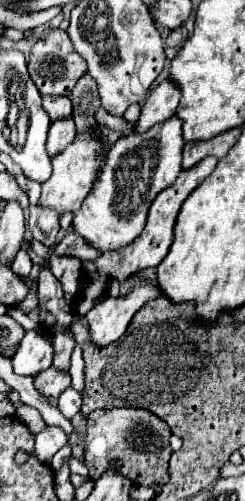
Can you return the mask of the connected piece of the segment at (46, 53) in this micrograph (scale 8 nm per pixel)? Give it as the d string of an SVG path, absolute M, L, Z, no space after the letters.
M56 28L56 30L42 34L40 40L32 46L30 60L28 60L28 72L42 96L46 96L46 94L70 96L70 90L74 90L78 78L82 78L82 74L86 74L86 62L82 62L82 58L72 48L68 34L60 28Z

